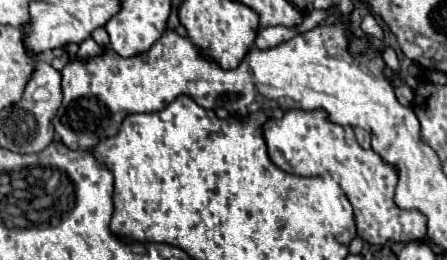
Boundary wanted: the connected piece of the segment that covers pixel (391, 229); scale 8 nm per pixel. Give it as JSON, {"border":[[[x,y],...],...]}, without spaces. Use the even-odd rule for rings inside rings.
{"border":[[[287,110],[283,118],[269,118],[263,124],[263,138],[267,144],[269,158],[273,160],[275,166],[289,174],[297,176],[319,176],[321,166],[331,174],[333,180],[343,188],[355,214],[355,224],[357,224],[357,234],[369,242],[369,244],[385,244],[389,240],[395,242],[413,242],[413,240],[423,240],[425,238],[425,216],[417,210],[401,210],[393,202],[393,192],[397,184],[397,174],[393,168],[383,164],[383,160],[373,152],[373,150],[363,150],[353,134],[351,126],[339,126],[327,122],[327,116],[321,110],[315,112],[305,112],[305,110]]]}

